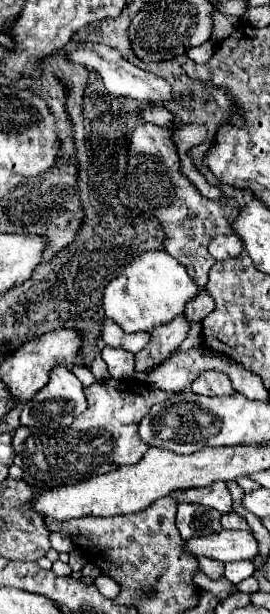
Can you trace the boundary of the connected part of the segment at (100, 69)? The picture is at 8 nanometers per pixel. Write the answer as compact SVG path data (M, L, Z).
M78 44L76 50L68 52L68 58L72 62L78 62L78 64L84 64L86 68L90 70L96 70L100 76L102 76L102 82L106 86L106 90L114 96L124 96L124 98L134 98L134 100L140 100L140 102L152 102L152 104L164 104L164 102L170 102L174 98L174 92L170 88L170 84L152 74L152 72L146 72L146 70L140 70L138 66L130 64L128 60L122 58L122 54L110 46L104 46L104 44Z

